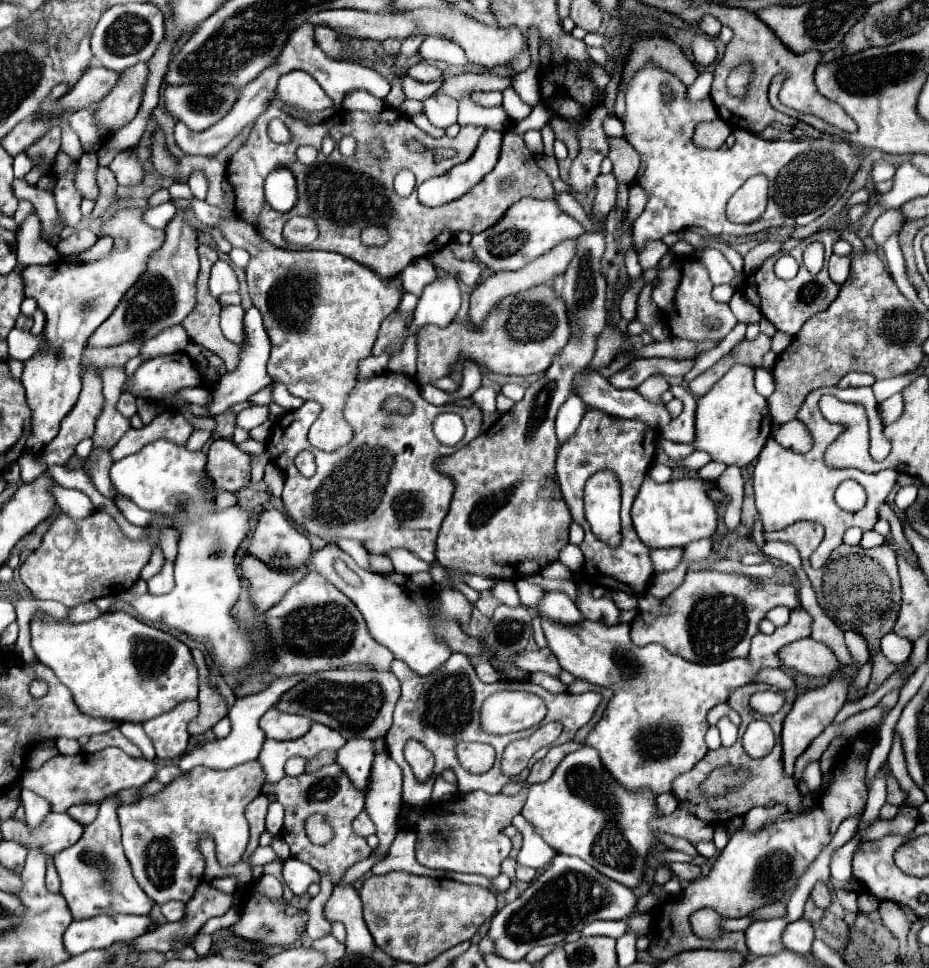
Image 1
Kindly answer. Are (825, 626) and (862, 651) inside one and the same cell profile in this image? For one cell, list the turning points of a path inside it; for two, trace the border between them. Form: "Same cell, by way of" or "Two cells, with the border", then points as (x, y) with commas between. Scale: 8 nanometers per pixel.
Two cells, with the border (845, 632), (845, 643), (847, 644), (847, 647), (851, 655), (854, 657), (855, 665)

